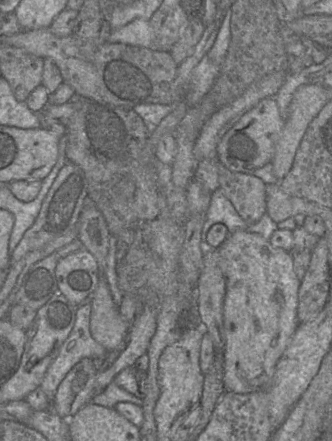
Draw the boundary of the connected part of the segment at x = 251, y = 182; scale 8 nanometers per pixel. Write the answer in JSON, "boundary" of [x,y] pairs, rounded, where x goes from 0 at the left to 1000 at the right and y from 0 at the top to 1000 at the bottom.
{"boundary":[[[660,367],[660,417],[744,508],[774,506],[804,476],[801,415],[765,397],[702,390]]]}

